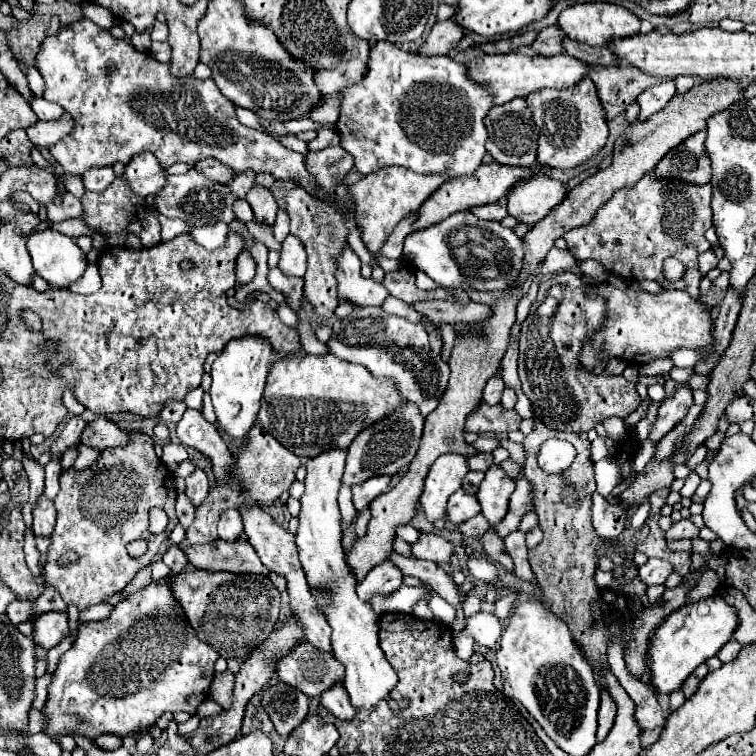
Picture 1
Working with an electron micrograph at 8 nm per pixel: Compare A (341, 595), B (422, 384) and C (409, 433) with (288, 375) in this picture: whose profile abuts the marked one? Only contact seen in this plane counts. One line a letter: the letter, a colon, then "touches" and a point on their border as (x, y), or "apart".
A: touches (325, 451)
B: touches (372, 374)
C: touches (375, 422)

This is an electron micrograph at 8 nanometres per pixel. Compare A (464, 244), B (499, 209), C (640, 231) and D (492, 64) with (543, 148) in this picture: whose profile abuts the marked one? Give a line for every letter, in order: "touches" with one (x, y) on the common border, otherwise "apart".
A: apart
B: apart
C: apart
D: touches (556, 87)

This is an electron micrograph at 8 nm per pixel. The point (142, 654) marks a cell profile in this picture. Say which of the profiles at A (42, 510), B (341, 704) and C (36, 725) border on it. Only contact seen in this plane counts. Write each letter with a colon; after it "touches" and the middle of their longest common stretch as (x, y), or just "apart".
A: apart
B: apart
C: touches (44, 720)

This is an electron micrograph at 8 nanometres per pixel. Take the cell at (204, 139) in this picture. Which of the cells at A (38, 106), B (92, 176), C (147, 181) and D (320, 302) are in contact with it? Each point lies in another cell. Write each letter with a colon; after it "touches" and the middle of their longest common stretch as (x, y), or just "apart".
A: touches (54, 102)
B: touches (96, 167)
C: touches (152, 154)
D: touches (311, 194)

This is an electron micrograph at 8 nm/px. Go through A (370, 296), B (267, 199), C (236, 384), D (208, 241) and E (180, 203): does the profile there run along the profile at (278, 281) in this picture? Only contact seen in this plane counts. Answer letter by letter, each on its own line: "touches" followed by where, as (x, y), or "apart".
A: apart
B: apart
C: apart
D: apart
E: apart

